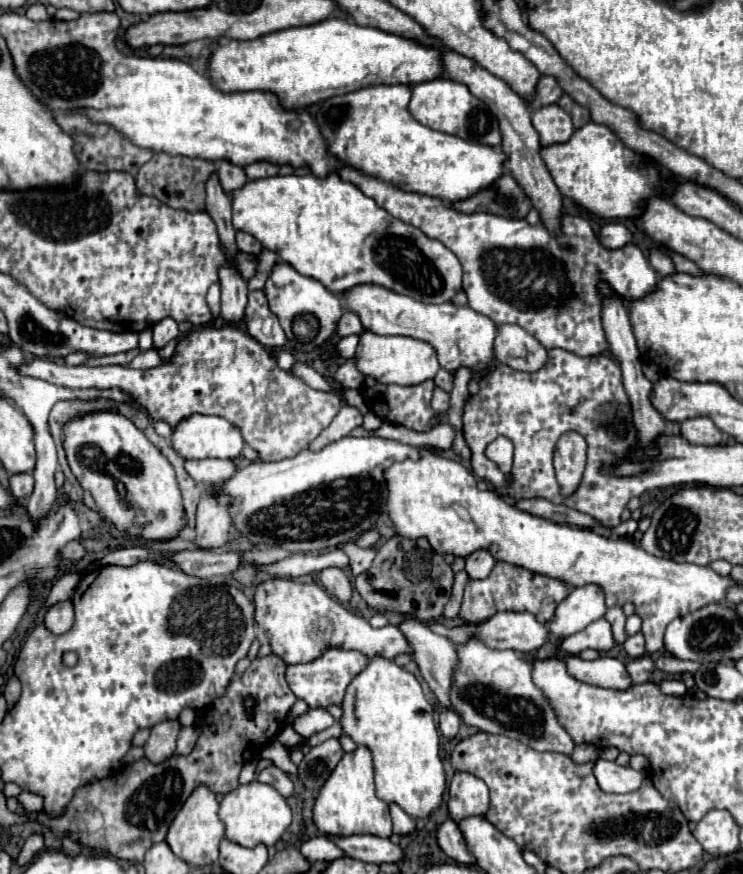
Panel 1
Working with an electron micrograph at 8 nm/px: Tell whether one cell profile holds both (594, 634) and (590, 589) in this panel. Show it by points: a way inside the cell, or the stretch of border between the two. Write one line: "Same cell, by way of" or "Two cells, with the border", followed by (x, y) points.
Two cells, with the border (564, 639), (572, 634), (576, 634), (576, 632), (580, 632), (580, 630), (584, 630), (592, 622), (604, 617)

